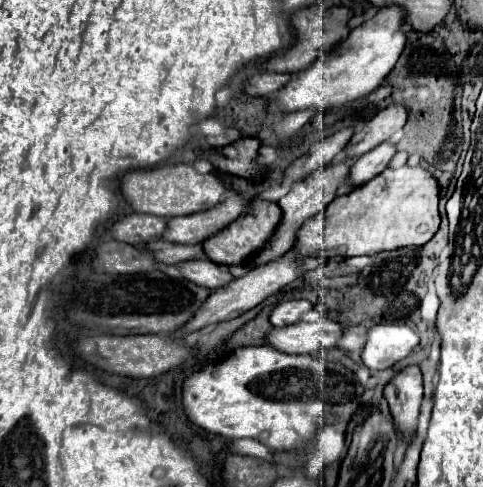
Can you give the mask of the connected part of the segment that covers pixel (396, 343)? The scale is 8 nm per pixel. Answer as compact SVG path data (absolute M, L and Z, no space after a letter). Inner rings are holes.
M377 324L369 330L363 348L363 364L371 370L385 370L407 358L419 346L419 334L405 324Z

